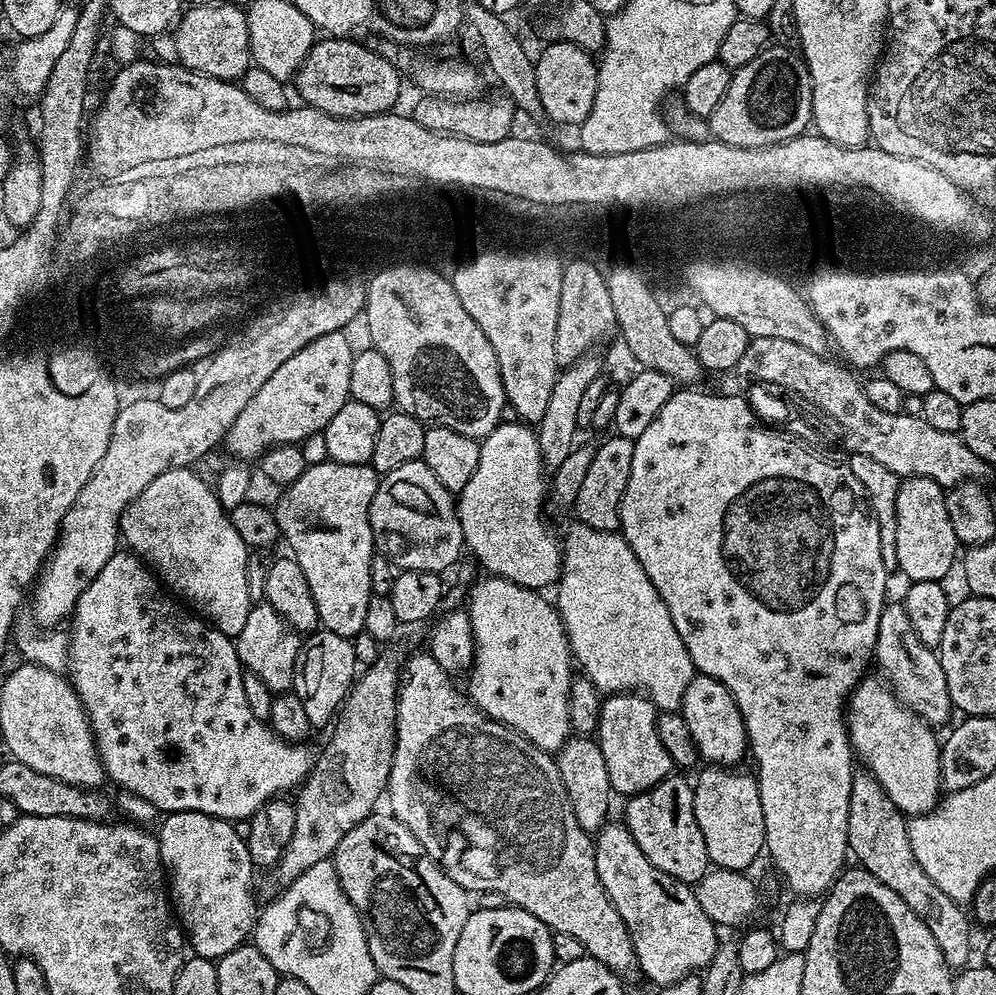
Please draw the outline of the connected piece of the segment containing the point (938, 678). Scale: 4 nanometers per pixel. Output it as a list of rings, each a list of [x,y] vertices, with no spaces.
[[[885,603],[882,618],[878,618],[874,664],[880,667],[879,675],[890,685],[900,703],[926,723],[939,726],[954,716],[950,690],[946,690],[946,673],[942,671],[939,655],[927,648],[918,634],[914,634],[914,626],[906,615],[903,603]]]

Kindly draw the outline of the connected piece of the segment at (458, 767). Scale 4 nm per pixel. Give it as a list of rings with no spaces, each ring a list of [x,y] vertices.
[[[427,650],[416,652],[402,664],[402,679],[396,693],[396,735],[388,775],[386,804],[420,840],[420,845],[446,875],[470,894],[502,894],[509,904],[538,918],[553,932],[571,934],[582,942],[591,959],[612,972],[625,974],[637,967],[626,922],[610,902],[596,869],[593,837],[578,826],[570,794],[562,782],[556,756],[544,752],[514,729],[492,720],[463,691],[452,685],[453,677]]]

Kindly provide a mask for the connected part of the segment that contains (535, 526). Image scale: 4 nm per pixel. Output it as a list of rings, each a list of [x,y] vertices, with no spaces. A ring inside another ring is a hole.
[[[501,422],[490,435],[480,440],[478,466],[470,482],[466,482],[464,489],[458,493],[456,513],[462,526],[464,547],[469,553],[472,551],[473,558],[485,568],[483,571],[487,575],[501,576],[518,586],[548,590],[560,578],[560,567],[564,561],[562,540],[544,517],[544,500],[546,504],[550,496],[550,480],[536,433],[523,422],[515,423]]]

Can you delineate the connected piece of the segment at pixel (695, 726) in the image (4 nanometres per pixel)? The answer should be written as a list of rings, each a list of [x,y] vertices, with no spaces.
[[[693,676],[690,686],[686,686],[679,713],[686,726],[690,726],[690,734],[700,752],[701,761],[712,766],[736,766],[743,756],[745,759],[748,752],[748,735],[744,729],[742,714],[730,690],[726,690],[722,682],[709,676]]]

